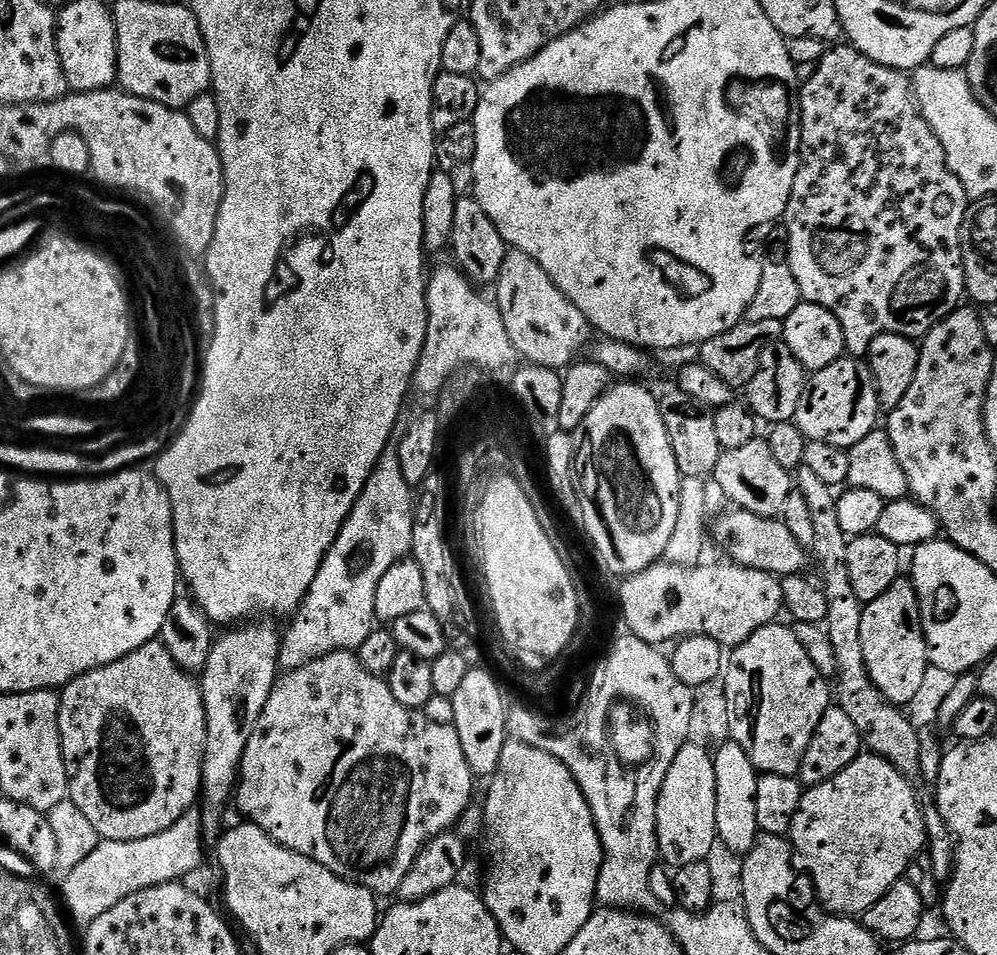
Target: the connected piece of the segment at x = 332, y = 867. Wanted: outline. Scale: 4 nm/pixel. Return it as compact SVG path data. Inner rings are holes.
M331 652L306 666L285 671L277 679L258 722L254 722L254 734L250 734L250 742L246 742L238 777L238 800L240 796L243 819L256 824L283 848L302 854L326 866L326 870L330 870L335 876L351 880L353 884L368 888L377 897L383 898L391 892L392 895L399 893L402 878L406 878L424 845L438 834L449 831L468 809L469 804L473 803L472 783L474 777L466 762L466 754L462 754L462 742L458 742L458 734L453 725L432 722L424 716L423 711L402 706L402 702L398 702L398 698L390 694L387 679L365 671L356 652Z

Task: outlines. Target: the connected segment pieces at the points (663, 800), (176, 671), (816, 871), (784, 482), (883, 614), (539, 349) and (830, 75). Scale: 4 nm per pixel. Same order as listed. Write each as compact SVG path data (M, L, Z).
M689 742L674 754L674 762L670 762L670 770L666 770L666 778L658 794L656 807L656 843L658 856L672 867L679 870L699 860L706 860L710 848L714 846L716 835L716 819L714 818L714 802L716 801L716 783L714 782L713 753L704 749L700 742Z
M159 639L64 685L58 726L68 771L68 795L101 838L118 842L150 838L150 834L170 830L182 814L197 807L206 750L204 695L197 677L182 671Z
M861 754L857 760L850 762L850 766L846 766L846 770L842 770L842 774L830 778L830 782L811 785L801 795L800 805L794 814L790 843L793 853L798 857L799 863L802 865L803 871L805 868L809 872L805 873L810 877L813 886L816 887L816 897L823 904L824 911L831 912L837 916L859 917L866 910L870 910L870 906L874 906L874 902L878 902L878 898L882 898L882 894L886 894L886 890L890 890L890 886L894 886L899 880L907 877L909 866L925 851L928 843L928 831L926 830L926 822L924 821L922 800L916 797L916 792L912 789L912 784L913 781L898 771L886 758L871 754Z
M764 438L746 442L746 446L738 446L738 450L721 451L714 473L715 480L721 494L732 503L729 505L759 516L779 517L786 506L786 498L790 498L794 491L793 473L782 470Z
M896 579L884 594L865 603L862 614L862 655L866 658L866 670L870 674L874 686L878 686L880 693L891 704L909 705L914 694L921 689L922 678L925 677L926 670L929 668L928 643L920 621L920 599L916 596L916 588L912 585L911 579Z
M509 251L506 262L502 262L502 274L496 279L494 291L494 303L502 314L502 322L506 322L506 334L510 334L512 347L521 357L525 356L528 364L564 370L581 355L579 352L590 333L588 320L582 310L558 290L550 274L546 274L530 254Z
M832 46L821 60L818 60L814 74L803 81L800 90L800 165L798 178L794 178L794 190L790 202L782 217L782 225L788 231L788 248L786 255L794 278L798 278L798 290L801 301L805 304L817 304L834 314L842 322L846 334L846 352L852 358L867 357L870 342L882 334L909 336L919 341L938 322L942 322L950 313L961 307L965 299L964 287L964 230L966 217L970 212L970 198L950 170L942 142L926 122L920 112L920 103L916 100L916 90L911 79L908 80L898 68L887 68L863 56L856 48Z

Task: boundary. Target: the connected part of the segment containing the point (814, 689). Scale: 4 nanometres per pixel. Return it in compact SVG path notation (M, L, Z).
M780 623L767 624L750 634L727 657L722 675L729 711L728 735L731 743L746 750L757 773L796 776L806 746L810 746L810 738L814 738L814 730L830 706L830 684L810 662L810 654L802 650L795 631Z

